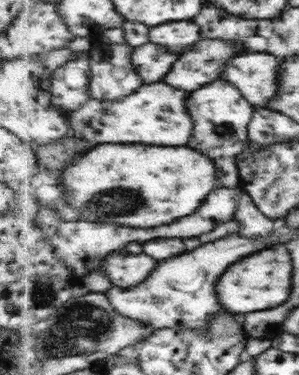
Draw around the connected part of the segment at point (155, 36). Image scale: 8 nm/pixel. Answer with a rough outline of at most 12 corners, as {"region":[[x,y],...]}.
{"region":[[195,20],[151,29],[151,42],[183,54],[195,46],[201,25]]}

